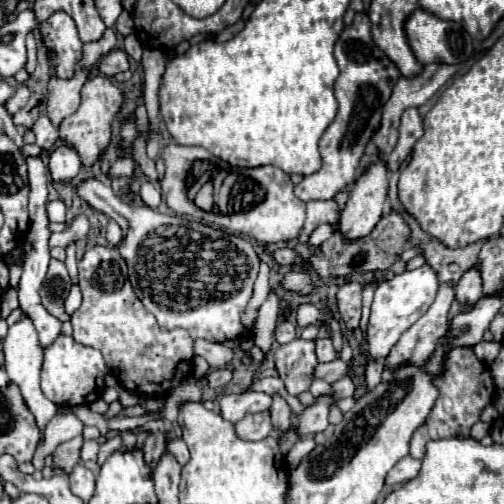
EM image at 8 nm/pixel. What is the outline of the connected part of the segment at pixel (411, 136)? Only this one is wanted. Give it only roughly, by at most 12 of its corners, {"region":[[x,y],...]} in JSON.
{"region":[[417,108],[401,116],[395,150],[387,156],[387,166],[395,172],[413,152],[423,136]]}

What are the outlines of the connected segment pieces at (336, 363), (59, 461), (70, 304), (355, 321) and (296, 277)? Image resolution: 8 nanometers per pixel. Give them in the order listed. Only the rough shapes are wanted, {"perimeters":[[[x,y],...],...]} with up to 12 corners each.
{"perimeters":[[[341,358],[317,364],[315,378],[335,384],[351,374],[351,362]],[[83,436],[63,442],[53,452],[55,466],[67,474],[81,462]],[[72,285],[64,306],[71,315],[79,308],[82,294],[78,285]],[[347,282],[337,292],[337,306],[349,330],[359,328],[359,282]],[[285,274],[287,290],[307,294],[311,290],[309,274]]]}

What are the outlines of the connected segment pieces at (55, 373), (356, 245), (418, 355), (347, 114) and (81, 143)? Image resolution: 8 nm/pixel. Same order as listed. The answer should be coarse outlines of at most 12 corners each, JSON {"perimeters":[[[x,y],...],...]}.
{"perimeters":[[[61,334],[45,350],[41,388],[57,406],[105,390],[99,350]],[[391,210],[359,240],[339,230],[303,260],[293,248],[277,264],[345,278],[391,268],[411,238]],[[443,282],[431,308],[385,358],[383,382],[401,362],[423,366],[447,334],[453,286]],[[365,12],[341,32],[339,110],[319,142],[321,170],[295,186],[331,200],[355,174],[397,66]],[[91,76],[79,110],[59,124],[61,142],[91,168],[111,142],[125,94]]]}

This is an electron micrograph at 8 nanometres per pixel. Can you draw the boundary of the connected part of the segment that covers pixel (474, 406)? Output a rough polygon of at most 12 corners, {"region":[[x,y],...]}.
{"region":[[453,348],[435,380],[439,398],[411,438],[469,438],[495,384],[471,348]]}

